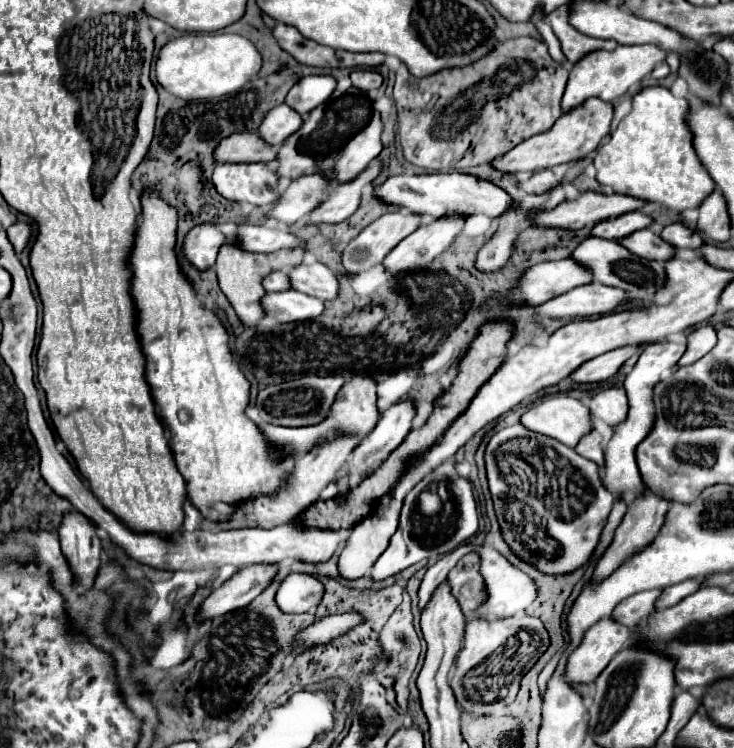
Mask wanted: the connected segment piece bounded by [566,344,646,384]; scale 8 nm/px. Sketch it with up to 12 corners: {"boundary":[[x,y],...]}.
{"boundary":[[646,344],[622,346],[588,360],[566,380],[604,382]]}

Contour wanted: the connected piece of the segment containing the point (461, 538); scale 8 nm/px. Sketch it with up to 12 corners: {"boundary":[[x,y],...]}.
{"boundary":[[454,464],[406,496],[372,566],[382,582],[478,532],[468,480]]}

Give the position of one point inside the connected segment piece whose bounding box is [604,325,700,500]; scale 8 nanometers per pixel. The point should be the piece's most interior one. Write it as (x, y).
(621, 476)

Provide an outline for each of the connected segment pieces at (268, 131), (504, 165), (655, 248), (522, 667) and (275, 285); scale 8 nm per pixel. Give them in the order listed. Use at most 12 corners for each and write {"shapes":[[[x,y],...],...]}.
{"shapes":[[[288,104],[266,114],[258,134],[280,146],[300,130],[304,118]],[[590,98],[548,132],[494,160],[502,172],[580,160],[610,132],[612,104]],[[652,228],[618,240],[646,260],[670,260],[676,248]],[[538,618],[472,620],[450,686],[498,702],[550,644]],[[272,272],[264,278],[268,292],[290,290],[292,284],[286,272]]]}

